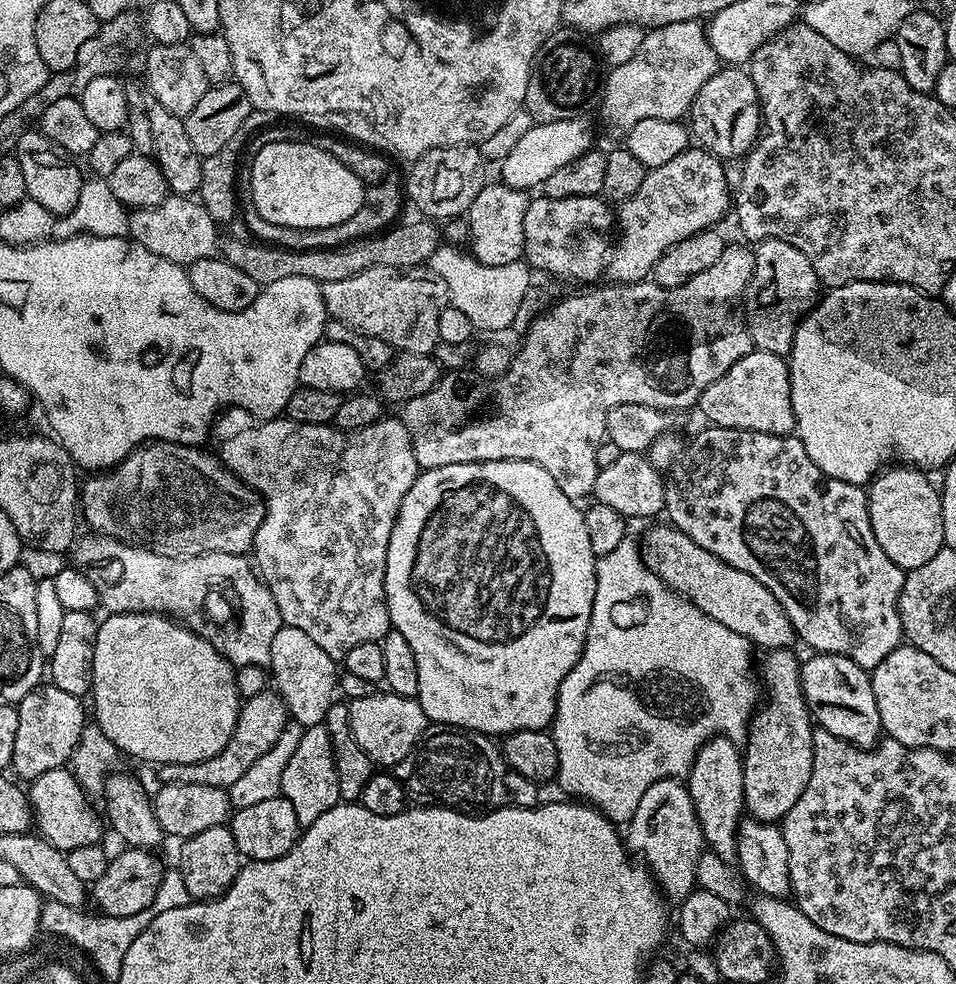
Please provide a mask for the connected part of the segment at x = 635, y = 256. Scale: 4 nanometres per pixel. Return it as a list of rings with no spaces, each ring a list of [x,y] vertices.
[[[690,146],[682,154],[678,154],[678,158],[670,158],[670,162],[666,162],[663,166],[657,168],[649,168],[644,173],[642,178],[642,186],[638,186],[629,200],[623,201],[618,208],[618,239],[615,241],[612,255],[608,258],[608,267],[606,269],[606,276],[609,281],[617,284],[639,284],[640,281],[649,279],[652,275],[652,268],[658,262],[658,258],[662,258],[662,254],[666,254],[666,250],[670,250],[670,246],[678,246],[678,242],[682,242],[686,238],[690,238],[699,232],[706,232],[717,227],[716,223],[723,218],[724,215],[729,215],[730,212],[730,186],[728,190],[728,176],[724,173],[721,157],[712,155],[711,152],[705,152],[699,146]]]

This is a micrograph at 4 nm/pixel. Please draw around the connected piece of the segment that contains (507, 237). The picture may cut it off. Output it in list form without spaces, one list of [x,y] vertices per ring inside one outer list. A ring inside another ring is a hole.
[[[503,182],[485,183],[483,190],[474,198],[468,207],[467,243],[472,244],[470,255],[486,266],[506,266],[506,262],[514,262],[524,255],[524,235],[522,222],[526,222],[526,206],[530,196],[523,188],[511,188]]]

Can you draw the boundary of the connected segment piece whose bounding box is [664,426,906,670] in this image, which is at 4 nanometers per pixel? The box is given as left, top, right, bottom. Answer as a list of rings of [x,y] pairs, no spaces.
[[[704,426],[704,429],[691,441],[684,445],[684,451],[671,468],[667,469],[664,482],[664,512],[673,528],[682,530],[702,550],[710,550],[722,562],[750,574],[750,578],[758,578],[774,598],[782,606],[782,610],[790,618],[792,628],[797,637],[812,647],[813,653],[825,652],[826,654],[842,654],[850,658],[850,662],[858,662],[865,670],[871,670],[886,658],[895,648],[899,648],[904,640],[904,630],[900,621],[900,591],[904,585],[905,569],[899,568],[890,558],[886,558],[886,550],[878,546],[878,538],[874,538],[874,530],[870,526],[870,514],[868,513],[868,494],[859,484],[842,482],[838,478],[830,478],[818,466],[814,466],[814,458],[806,454],[806,446],[795,434],[791,436],[779,436],[778,434],[762,434],[750,430],[734,430],[733,428],[718,428]]]

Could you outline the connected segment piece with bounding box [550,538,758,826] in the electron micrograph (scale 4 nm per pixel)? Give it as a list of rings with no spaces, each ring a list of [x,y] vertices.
[[[625,538],[618,542],[618,547],[610,550],[610,554],[597,559],[594,606],[590,614],[590,626],[586,630],[584,652],[570,670],[570,674],[566,674],[556,695],[556,716],[552,719],[550,733],[554,745],[557,746],[558,766],[554,780],[556,784],[560,783],[560,788],[564,791],[561,793],[591,804],[607,820],[617,826],[624,826],[634,814],[634,810],[638,810],[642,794],[646,794],[646,790],[650,790],[654,782],[687,777],[698,750],[705,742],[714,739],[715,736],[725,736],[726,739],[737,742],[747,741],[752,714],[758,707],[758,676],[754,671],[754,664],[752,668],[752,652],[754,653],[754,645],[751,640],[747,640],[742,634],[734,634],[734,630],[726,630],[722,622],[714,622],[714,618],[698,610],[698,606],[690,603],[685,596],[667,588],[662,578],[658,578],[648,567],[642,555],[641,545],[637,541],[635,544],[632,538]]]

